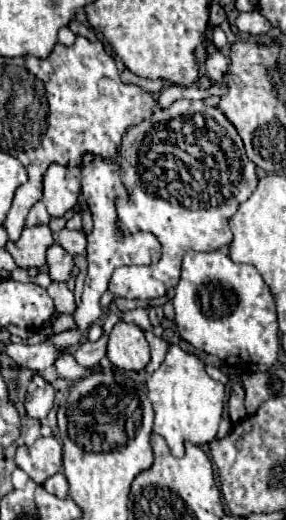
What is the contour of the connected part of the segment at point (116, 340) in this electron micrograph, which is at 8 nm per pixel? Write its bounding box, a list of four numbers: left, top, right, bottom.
[108,320,150,370]

